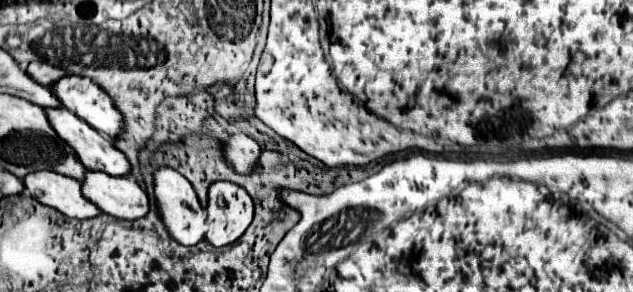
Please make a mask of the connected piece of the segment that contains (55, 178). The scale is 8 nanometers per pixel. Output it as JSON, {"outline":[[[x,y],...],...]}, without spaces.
{"outline":[[[38,170],[22,180],[26,192],[40,204],[52,206],[70,218],[92,218],[100,210],[80,192],[80,182],[52,170]]]}

